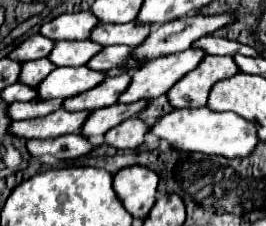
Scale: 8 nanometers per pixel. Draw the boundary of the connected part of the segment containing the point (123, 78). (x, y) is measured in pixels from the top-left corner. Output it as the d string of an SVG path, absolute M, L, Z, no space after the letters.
M118 73L110 75L104 79L104 83L92 87L88 93L80 93L76 97L64 99L64 107L68 111L94 111L102 107L110 107L118 101L118 95L130 85L130 75L128 73Z

